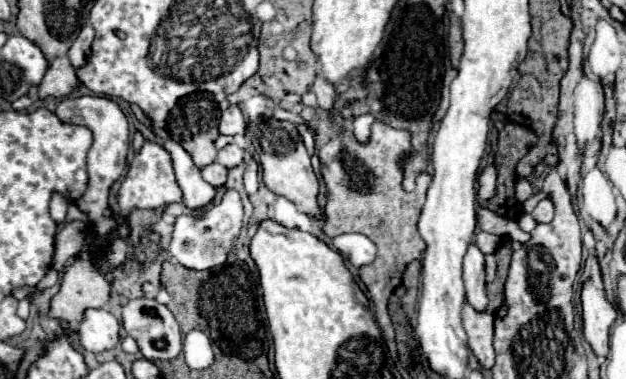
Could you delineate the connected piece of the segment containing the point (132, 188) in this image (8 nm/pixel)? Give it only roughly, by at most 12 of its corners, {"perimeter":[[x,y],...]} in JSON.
{"perimeter":[[143,143],[129,165],[117,201],[157,209],[183,201],[171,157]]}

